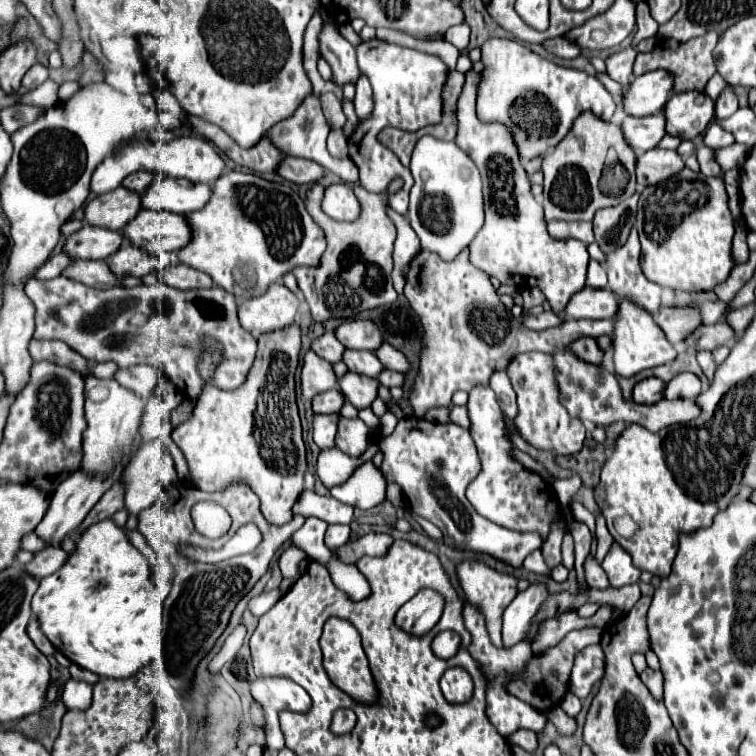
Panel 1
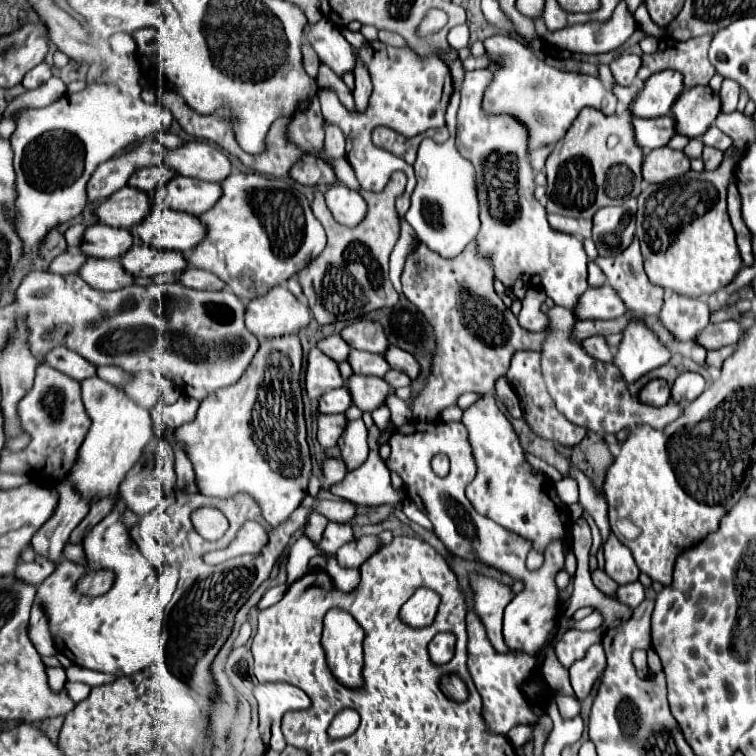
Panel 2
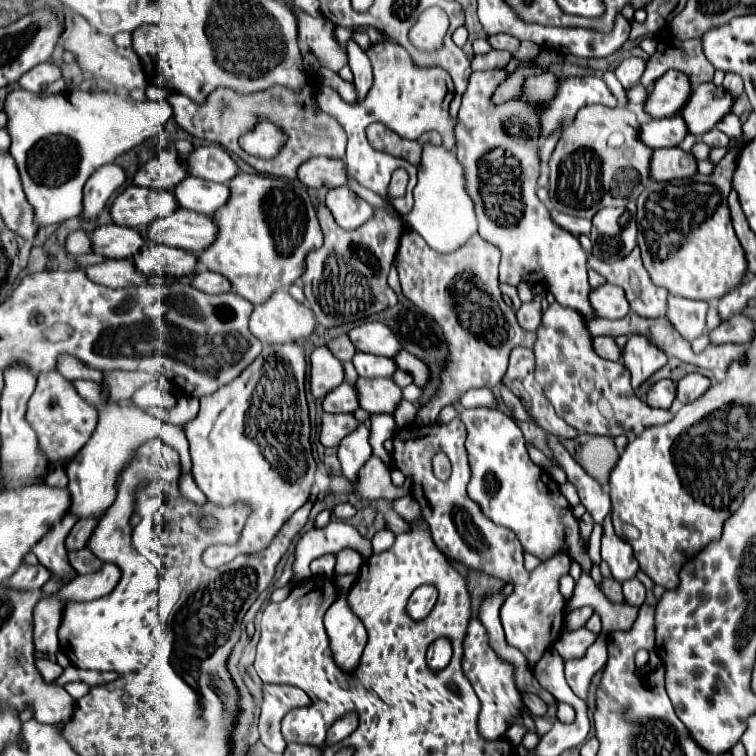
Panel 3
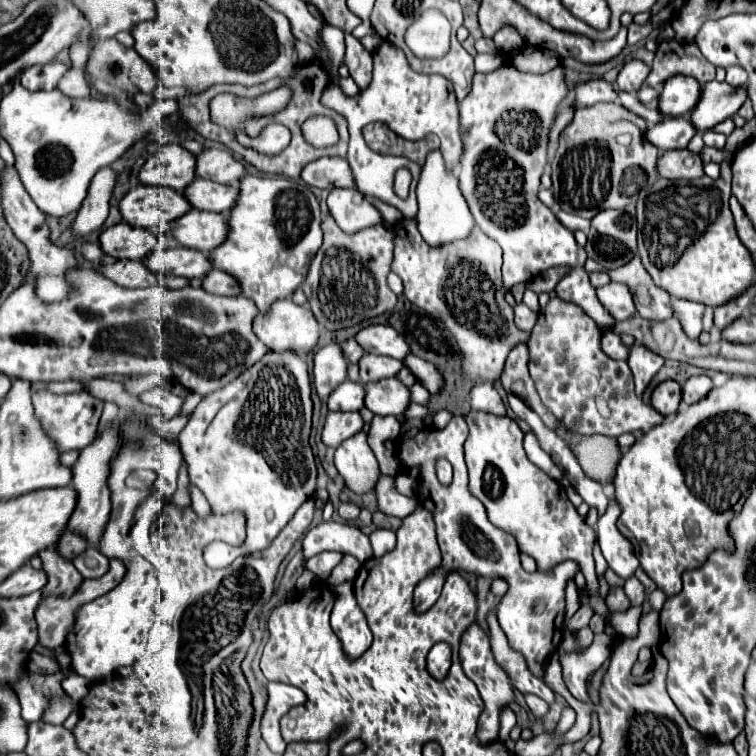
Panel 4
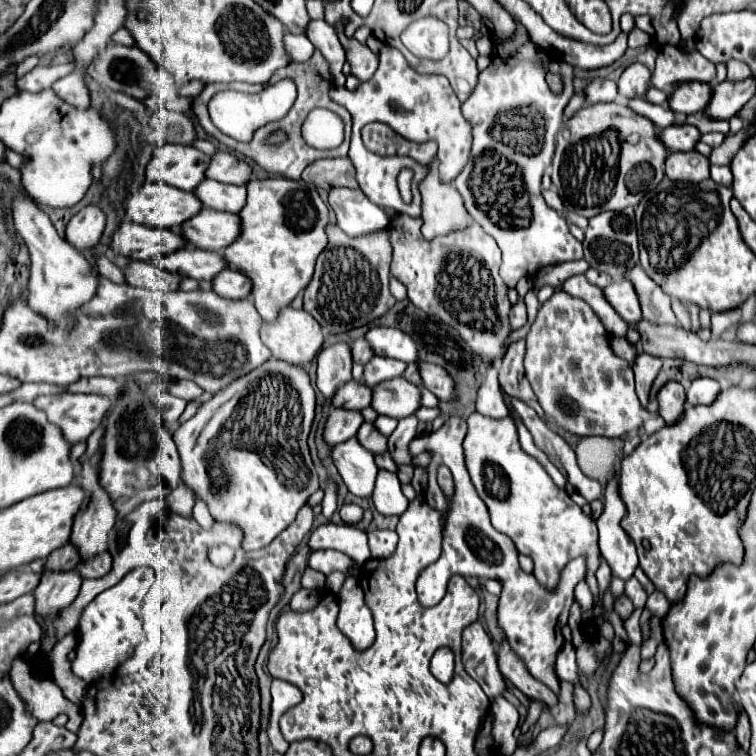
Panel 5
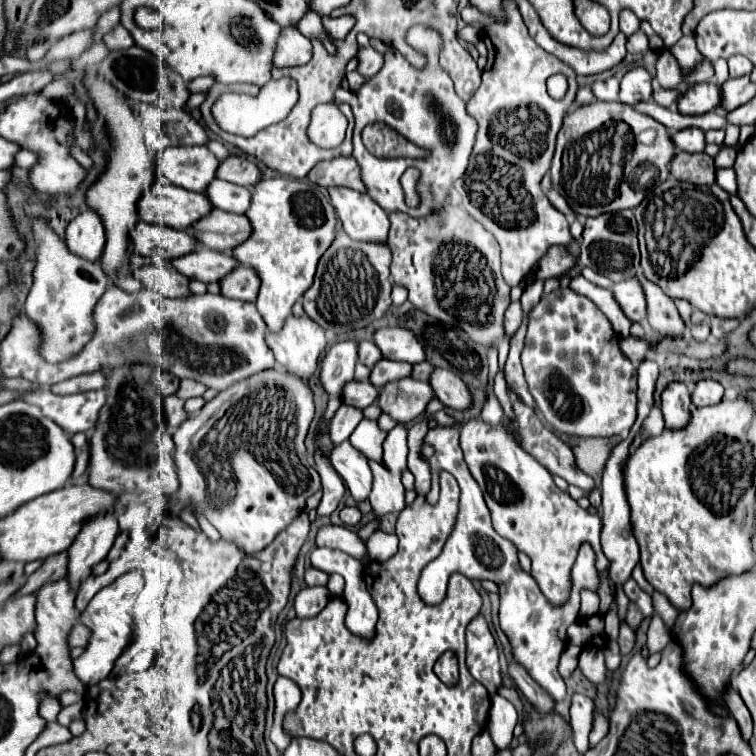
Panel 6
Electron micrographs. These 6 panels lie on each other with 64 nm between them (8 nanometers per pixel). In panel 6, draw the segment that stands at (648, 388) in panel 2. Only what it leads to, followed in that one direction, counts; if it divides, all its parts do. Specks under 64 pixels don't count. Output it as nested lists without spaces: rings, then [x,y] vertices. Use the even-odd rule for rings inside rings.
[[[670,382],[662,392],[662,414],[666,420],[666,428],[680,430],[688,426],[690,418],[690,392],[684,382]]]

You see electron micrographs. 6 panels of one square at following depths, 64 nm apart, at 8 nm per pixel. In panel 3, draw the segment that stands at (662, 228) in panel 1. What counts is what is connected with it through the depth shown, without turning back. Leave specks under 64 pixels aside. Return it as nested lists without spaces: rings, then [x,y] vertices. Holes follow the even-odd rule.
[[[738,148],[730,150],[718,164],[714,174],[694,174],[692,178],[672,180],[672,182],[650,182],[648,188],[638,196],[638,248],[642,250],[644,268],[648,270],[652,282],[656,286],[666,288],[674,296],[690,298],[690,300],[720,300],[736,286],[742,284],[744,274],[748,270],[746,252],[738,242],[738,236],[730,222],[728,210],[728,194],[732,184],[732,172],[736,168]]]

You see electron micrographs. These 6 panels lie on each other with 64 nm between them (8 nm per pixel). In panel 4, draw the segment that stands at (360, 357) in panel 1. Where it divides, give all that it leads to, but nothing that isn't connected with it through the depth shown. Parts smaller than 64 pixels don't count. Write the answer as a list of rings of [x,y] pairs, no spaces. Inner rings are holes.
[[[364,354],[360,360],[360,374],[362,384],[370,384],[382,378],[396,376],[402,370],[402,360],[388,358],[388,356],[376,356],[376,354]]]

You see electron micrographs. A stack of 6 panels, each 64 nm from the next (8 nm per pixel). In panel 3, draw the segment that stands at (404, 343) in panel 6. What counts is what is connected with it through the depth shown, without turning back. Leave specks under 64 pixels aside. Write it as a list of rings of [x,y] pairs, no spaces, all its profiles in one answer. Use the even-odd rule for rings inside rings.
[[[368,322],[348,332],[350,340],[360,352],[378,354],[378,356],[396,356],[400,352],[400,340],[392,336],[392,330],[382,322]]]

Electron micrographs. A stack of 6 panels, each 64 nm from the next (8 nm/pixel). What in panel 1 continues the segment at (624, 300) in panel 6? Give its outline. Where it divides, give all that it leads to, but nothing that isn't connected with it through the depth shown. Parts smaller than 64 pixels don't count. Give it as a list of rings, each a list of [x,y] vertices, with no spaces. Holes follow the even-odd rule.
[[[584,288],[582,292],[576,292],[572,300],[566,306],[568,318],[592,318],[592,320],[604,320],[614,318],[618,312],[618,298],[612,294],[612,290],[602,288]]]

